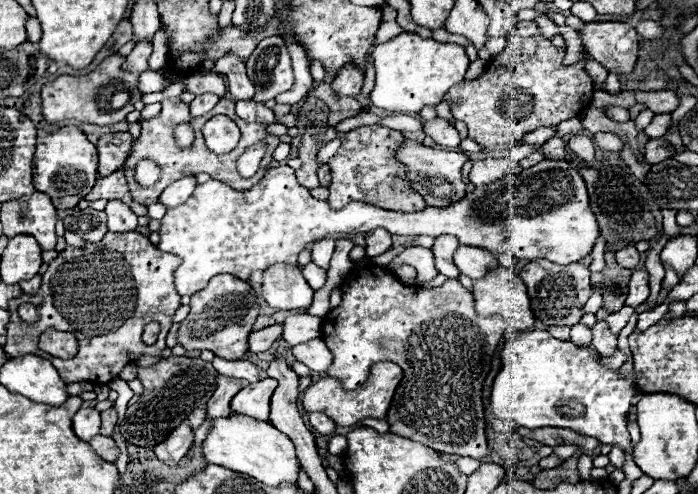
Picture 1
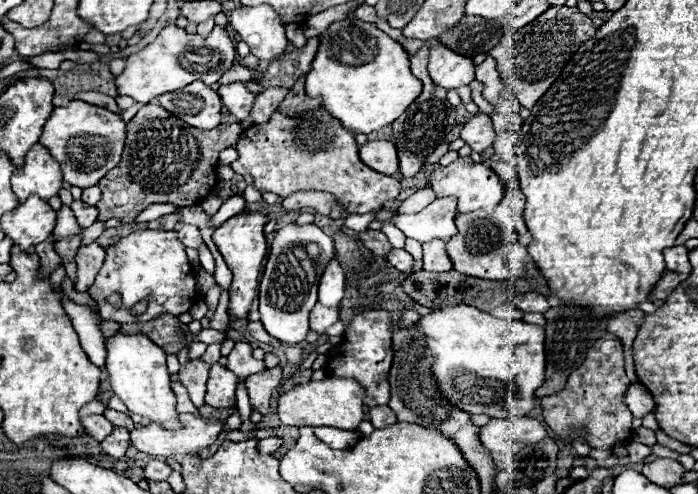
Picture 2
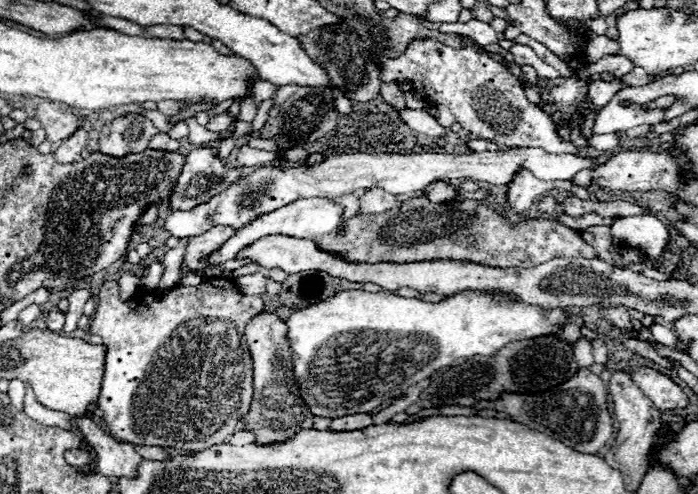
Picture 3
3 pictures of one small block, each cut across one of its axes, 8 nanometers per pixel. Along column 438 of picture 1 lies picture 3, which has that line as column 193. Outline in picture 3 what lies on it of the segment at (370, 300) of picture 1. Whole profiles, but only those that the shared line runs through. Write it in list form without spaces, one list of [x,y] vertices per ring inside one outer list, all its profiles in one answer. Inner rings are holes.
[[[212,278],[212,280],[204,280],[198,286],[178,286],[172,292],[160,296],[148,290],[138,290],[132,300],[122,302],[120,300],[120,288],[118,282],[104,282],[100,286],[98,292],[98,302],[96,302],[96,312],[92,316],[90,322],[90,332],[102,338],[102,344],[106,346],[106,362],[104,362],[104,380],[102,380],[102,388],[100,388],[100,396],[98,396],[98,408],[102,410],[102,422],[106,424],[106,432],[120,442],[128,442],[128,444],[136,444],[136,446],[162,446],[162,448],[180,448],[180,450],[188,450],[188,452],[198,452],[216,444],[224,444],[228,440],[228,436],[232,436],[236,432],[236,426],[240,424],[240,420],[248,414],[250,410],[250,402],[252,402],[252,358],[250,358],[250,350],[246,344],[246,336],[244,336],[244,328],[246,322],[260,314],[264,310],[264,302],[262,296],[244,296],[236,284],[230,278]]]

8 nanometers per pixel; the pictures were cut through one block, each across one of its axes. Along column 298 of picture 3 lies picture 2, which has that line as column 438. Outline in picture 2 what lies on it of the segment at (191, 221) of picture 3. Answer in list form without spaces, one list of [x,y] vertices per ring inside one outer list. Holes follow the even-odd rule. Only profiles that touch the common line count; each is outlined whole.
[[[460,156],[454,160],[450,166],[440,166],[432,172],[430,176],[430,186],[436,192],[436,198],[446,198],[446,196],[456,196],[458,198],[458,212],[474,212],[483,210],[488,214],[499,213],[498,205],[504,190],[500,178],[484,164],[472,162],[470,156]]]

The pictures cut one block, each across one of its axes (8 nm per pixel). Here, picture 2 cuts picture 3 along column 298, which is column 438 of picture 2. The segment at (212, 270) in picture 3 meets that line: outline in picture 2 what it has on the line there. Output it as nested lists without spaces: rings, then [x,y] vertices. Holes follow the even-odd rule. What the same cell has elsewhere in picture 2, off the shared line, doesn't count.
[[[450,196],[444,200],[434,200],[416,214],[398,214],[388,222],[394,222],[408,238],[428,242],[434,238],[450,240],[458,232],[454,226],[456,216],[458,216],[456,200],[452,200]]]

